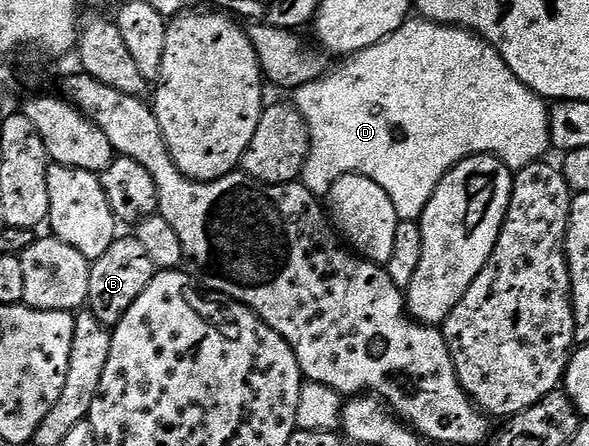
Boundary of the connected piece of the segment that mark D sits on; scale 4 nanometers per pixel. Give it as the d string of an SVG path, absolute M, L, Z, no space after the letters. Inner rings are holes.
M410 18L394 34L390 34L382 42L378 42L366 50L355 53L351 59L341 64L344 65L337 72L335 70L329 71L321 76L320 79L312 80L309 84L303 84L298 90L298 96L300 96L298 107L300 113L304 115L304 121L308 124L308 133L312 139L312 145L308 151L308 161L304 167L302 183L317 198L327 197L333 182L338 178L343 176L365 176L374 182L378 182L378 186L382 186L382 190L386 190L386 194L390 194L390 198L396 207L396 213L398 213L401 220L419 221L421 214L426 210L426 202L430 202L438 182L442 182L444 175L455 164L462 163L469 156L487 156L491 154L502 160L507 168L519 170L537 163L543 157L540 155L546 150L549 151L552 143L550 138L551 127L548 124L550 117L549 105L545 103L539 94L531 92L512 73L510 66L506 66L506 62L500 56L500 53L487 40L481 40L479 36L459 26L437 24L434 20L423 18Z

